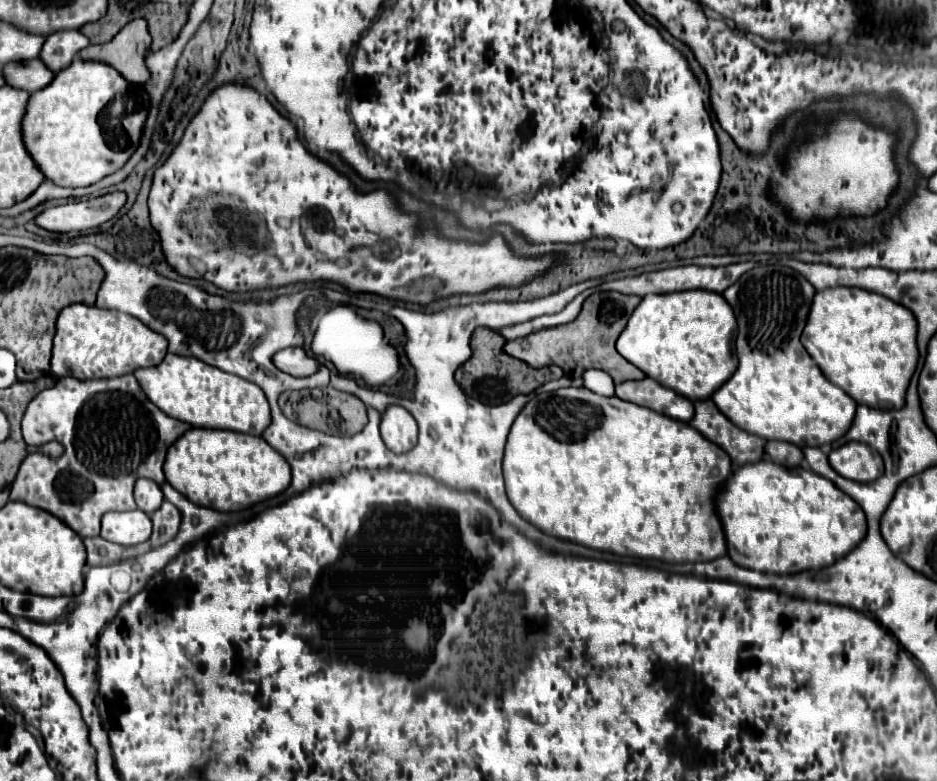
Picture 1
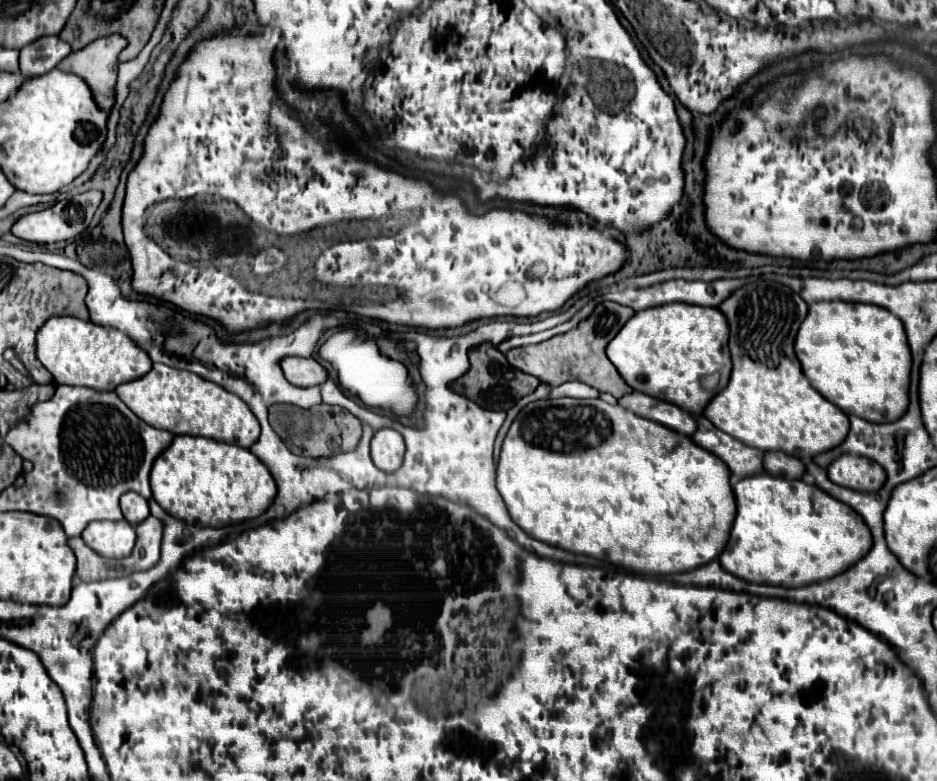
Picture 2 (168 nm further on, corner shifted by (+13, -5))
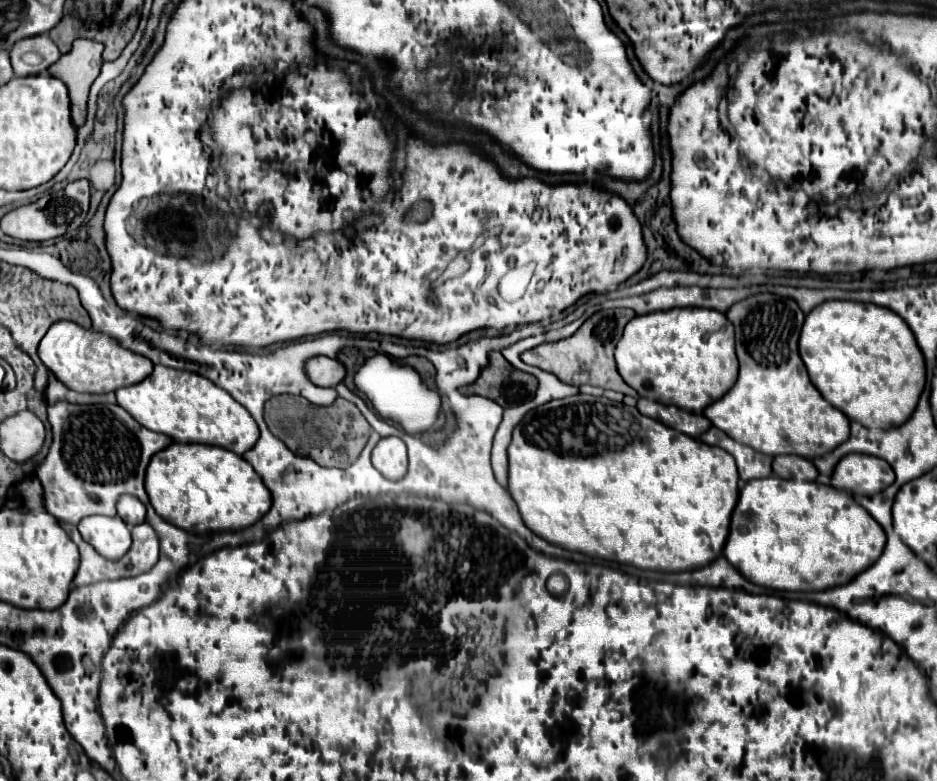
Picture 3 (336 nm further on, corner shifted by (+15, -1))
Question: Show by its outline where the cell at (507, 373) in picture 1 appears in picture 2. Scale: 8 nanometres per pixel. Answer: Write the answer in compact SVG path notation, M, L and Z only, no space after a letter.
M484 343L478 349L470 351L470 363L472 363L470 371L464 377L456 379L452 383L452 389L456 393L476 401L478 405L482 405L486 409L504 409L504 411L508 411L518 399L530 395L538 387L538 383L540 383L536 377L526 375L520 369L514 369L506 361L506 357L490 343Z

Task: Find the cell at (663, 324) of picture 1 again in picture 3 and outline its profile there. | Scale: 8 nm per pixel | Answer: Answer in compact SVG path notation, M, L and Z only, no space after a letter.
M678 307L668 311L652 311L636 315L624 327L624 333L614 349L614 359L620 377L638 391L640 397L660 401L666 405L680 405L682 409L702 413L712 401L718 401L736 381L738 365L734 353L734 329L724 313L706 307Z

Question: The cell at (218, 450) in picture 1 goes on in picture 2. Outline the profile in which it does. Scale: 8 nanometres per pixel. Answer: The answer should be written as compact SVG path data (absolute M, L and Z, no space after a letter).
M190 435L174 437L172 445L162 455L158 455L150 473L150 485L152 485L152 497L158 501L158 505L162 505L162 509L166 509L168 515L186 521L188 525L200 525L200 527L226 527L246 519L254 519L262 515L276 497L276 483L270 471L248 449Z

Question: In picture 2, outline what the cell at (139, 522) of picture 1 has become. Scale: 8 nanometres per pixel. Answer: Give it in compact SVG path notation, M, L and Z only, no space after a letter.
M126 519L94 521L82 531L82 539L98 555L104 555L108 559L122 559L132 553L136 533Z

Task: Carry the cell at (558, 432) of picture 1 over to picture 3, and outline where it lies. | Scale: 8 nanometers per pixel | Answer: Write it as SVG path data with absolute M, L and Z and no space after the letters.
M572 395L528 411L524 419L514 427L512 443L508 447L508 493L516 501L524 525L552 545L564 547L568 551L586 553L592 557L602 557L616 563L634 565L638 569L688 571L700 565L708 565L712 557L722 555L722 547L726 543L728 529L730 529L730 515L738 501L738 471L736 471L736 463L728 453L724 453L724 449L704 445L702 441L696 441L672 427L666 427L650 417L644 417L638 413L636 407L628 407L624 403L616 403L606 397Z

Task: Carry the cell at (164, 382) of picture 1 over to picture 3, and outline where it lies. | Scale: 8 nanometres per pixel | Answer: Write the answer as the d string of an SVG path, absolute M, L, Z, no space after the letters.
M156 365L144 381L116 391L118 405L128 409L146 429L170 435L180 443L210 443L244 455L258 441L258 425L228 391L192 371Z

